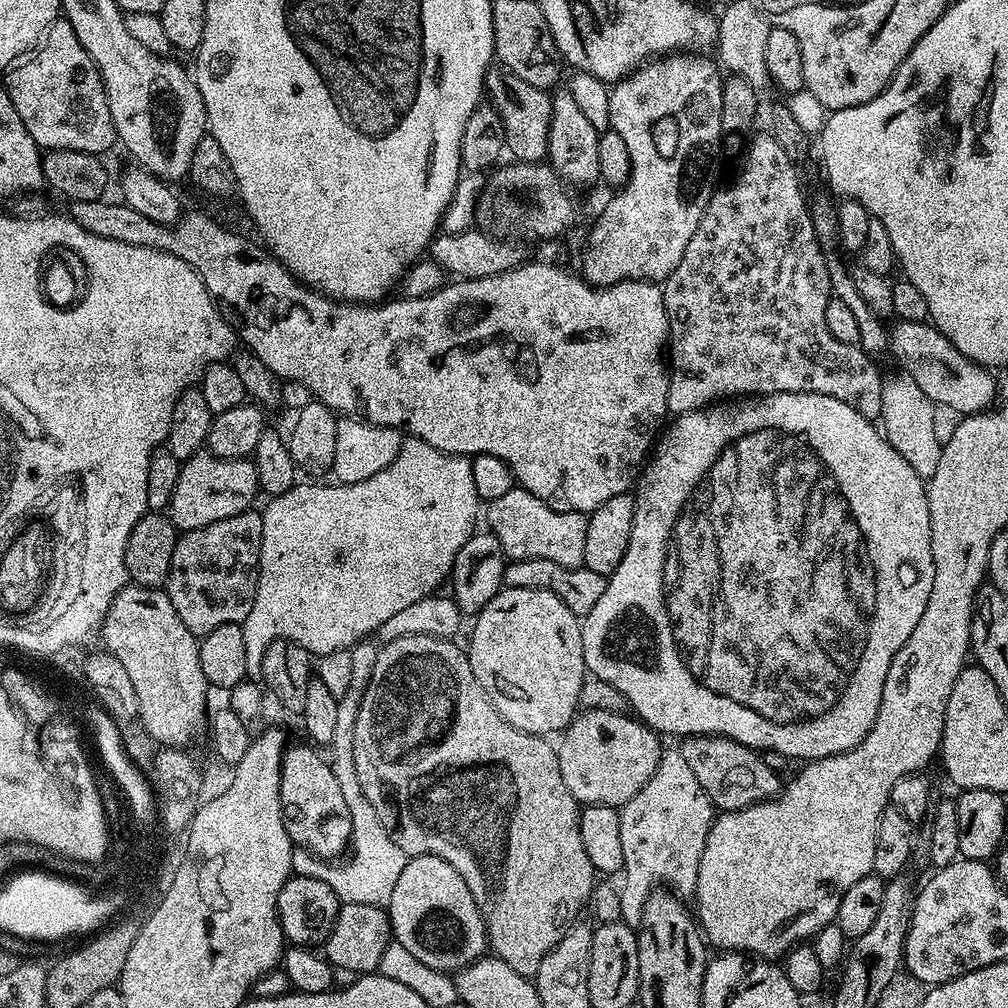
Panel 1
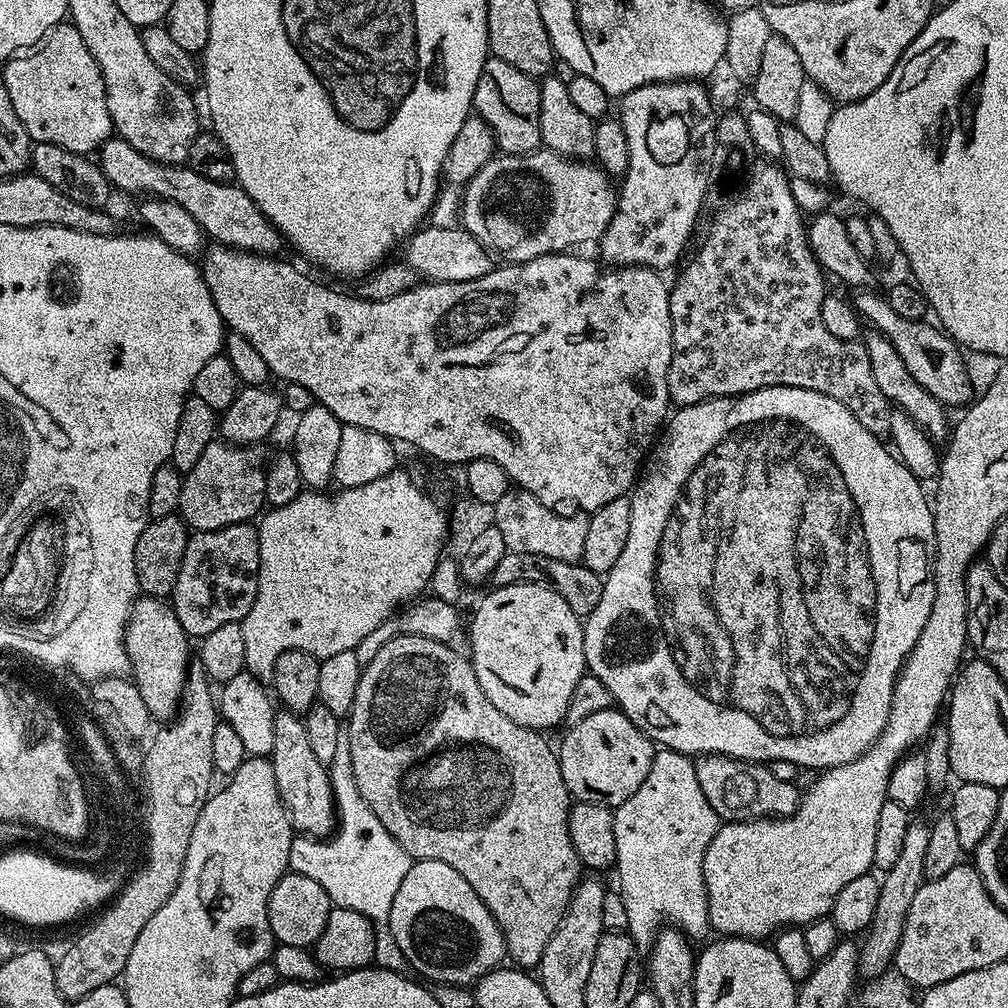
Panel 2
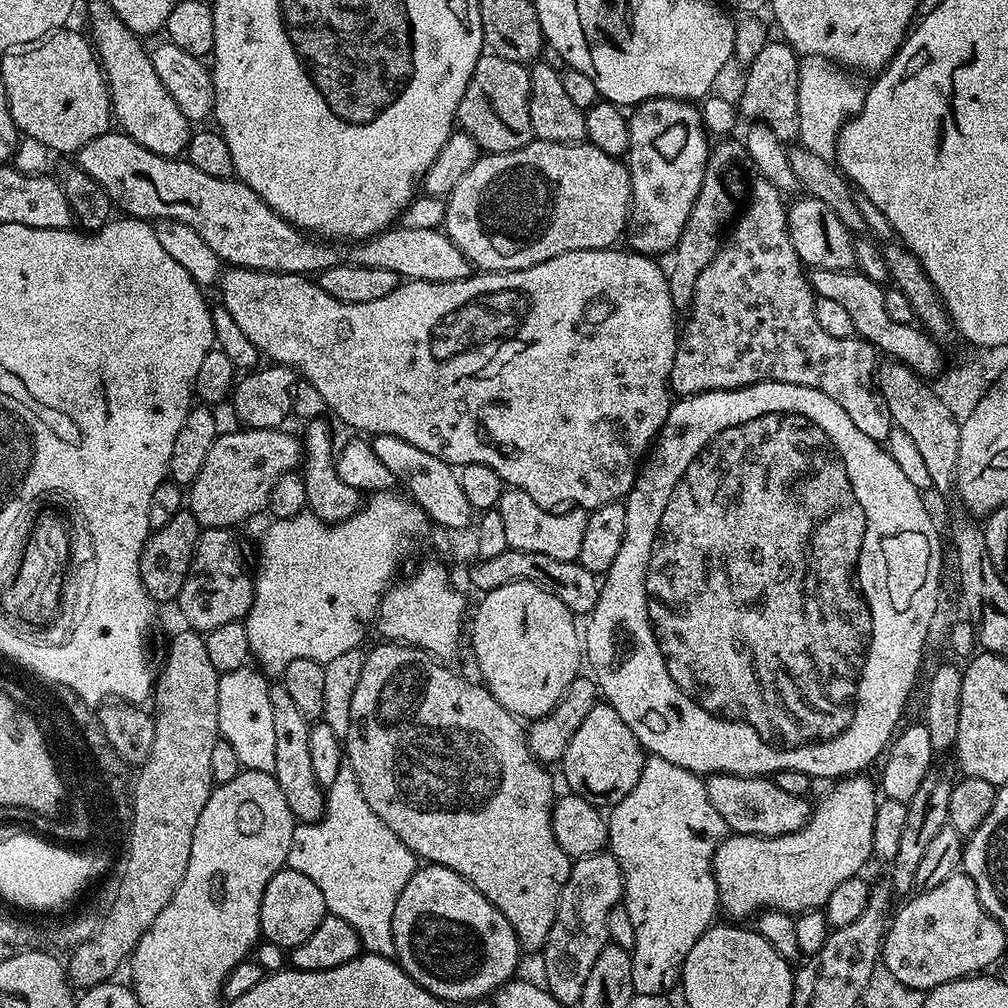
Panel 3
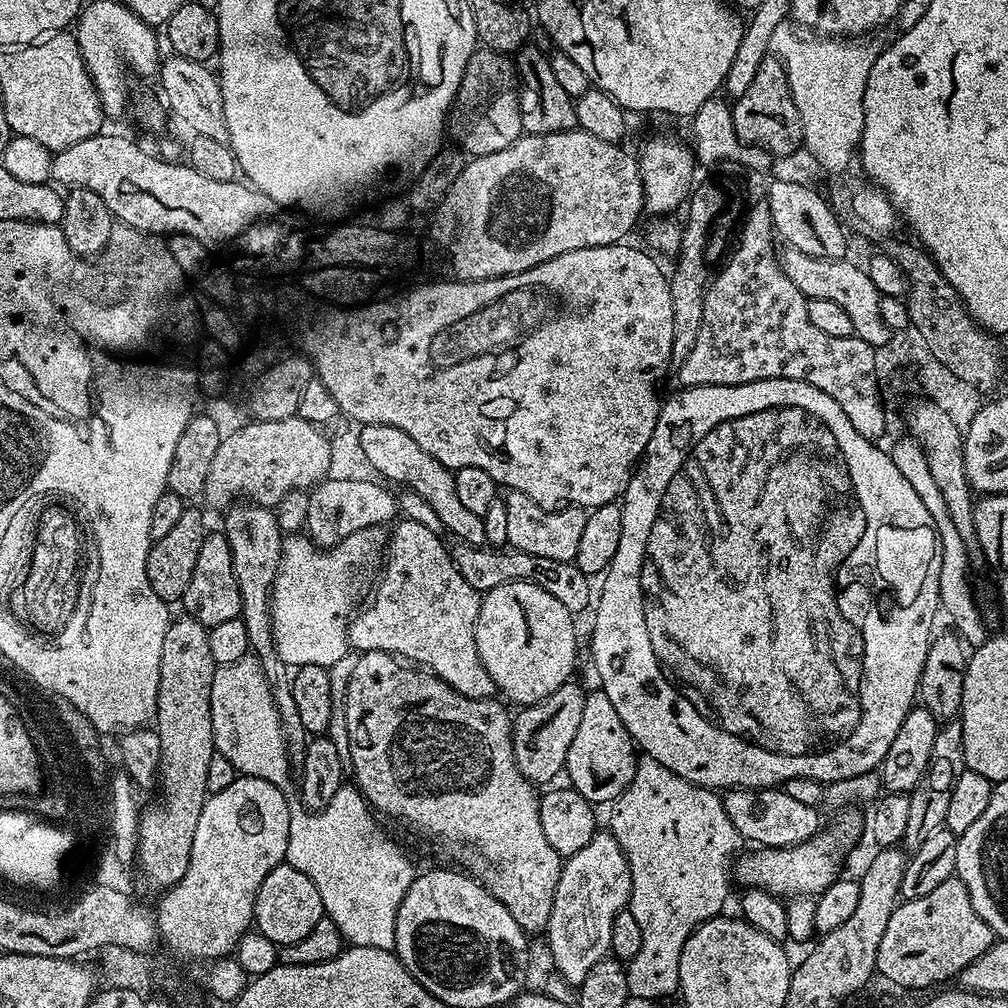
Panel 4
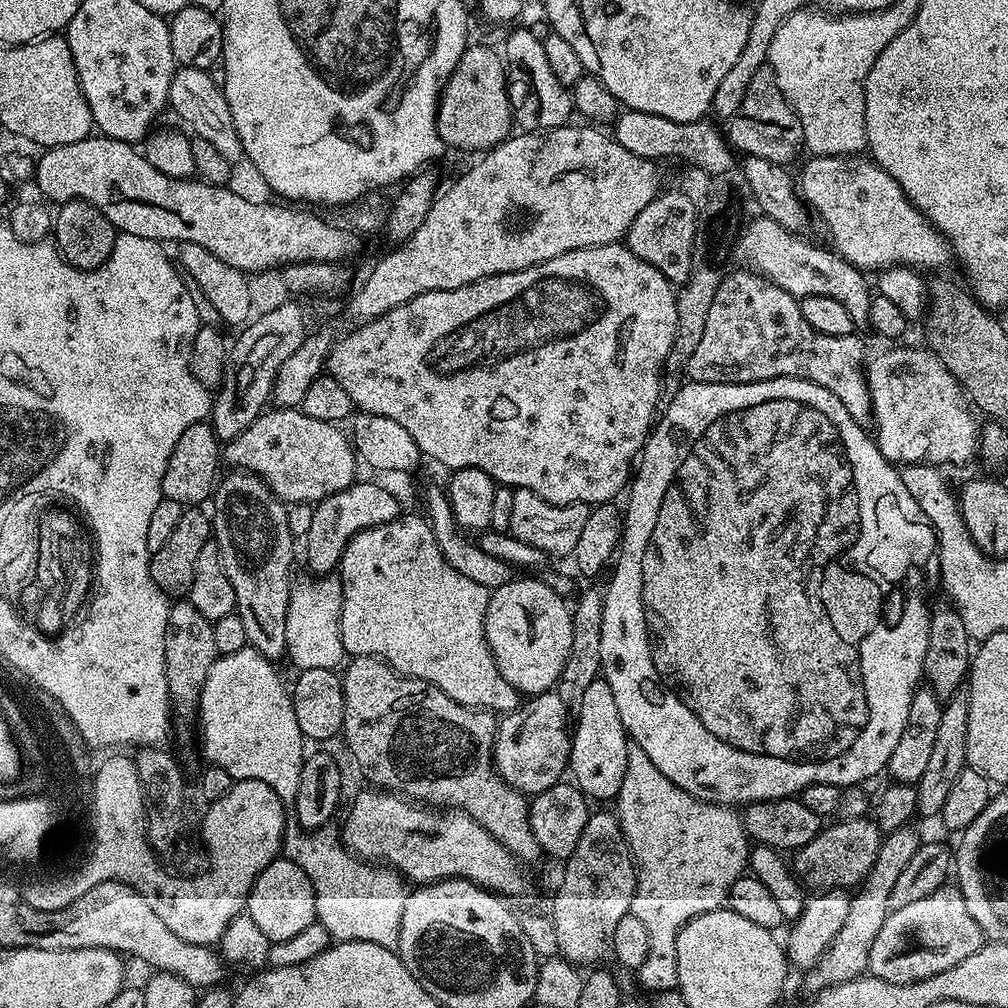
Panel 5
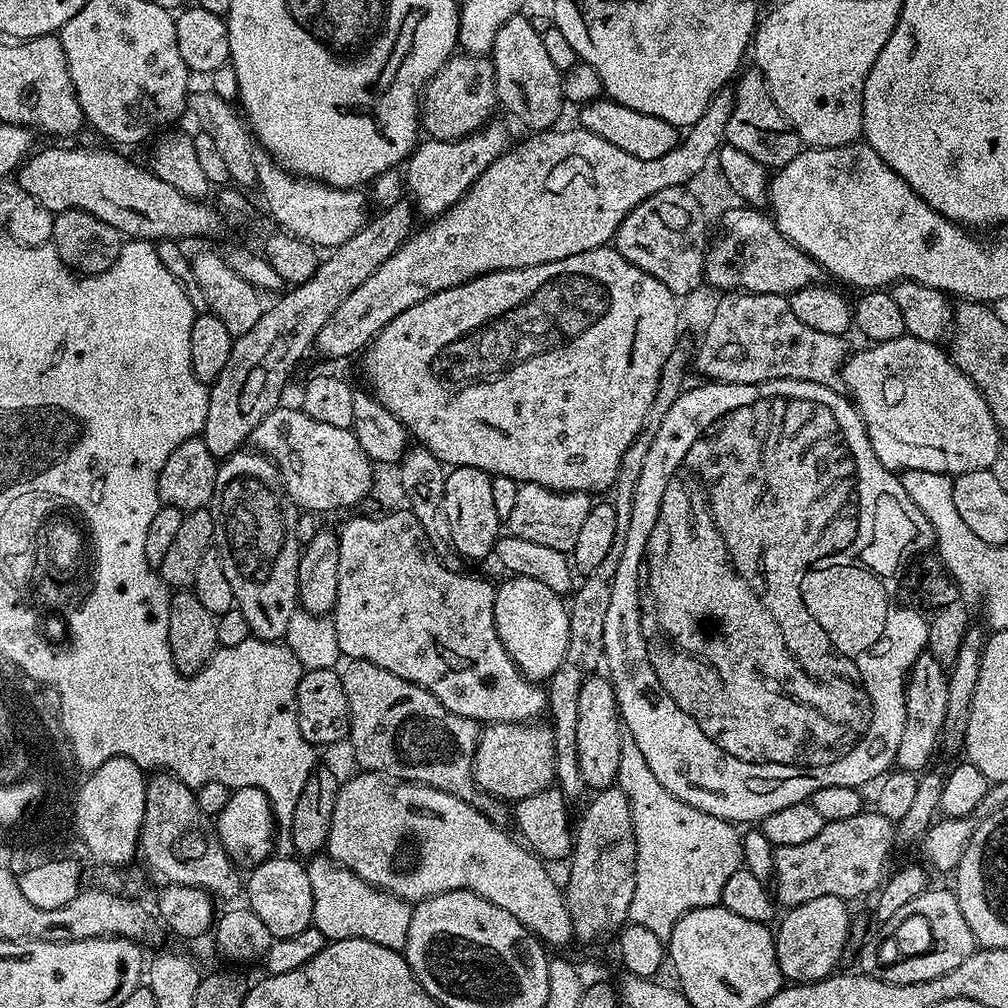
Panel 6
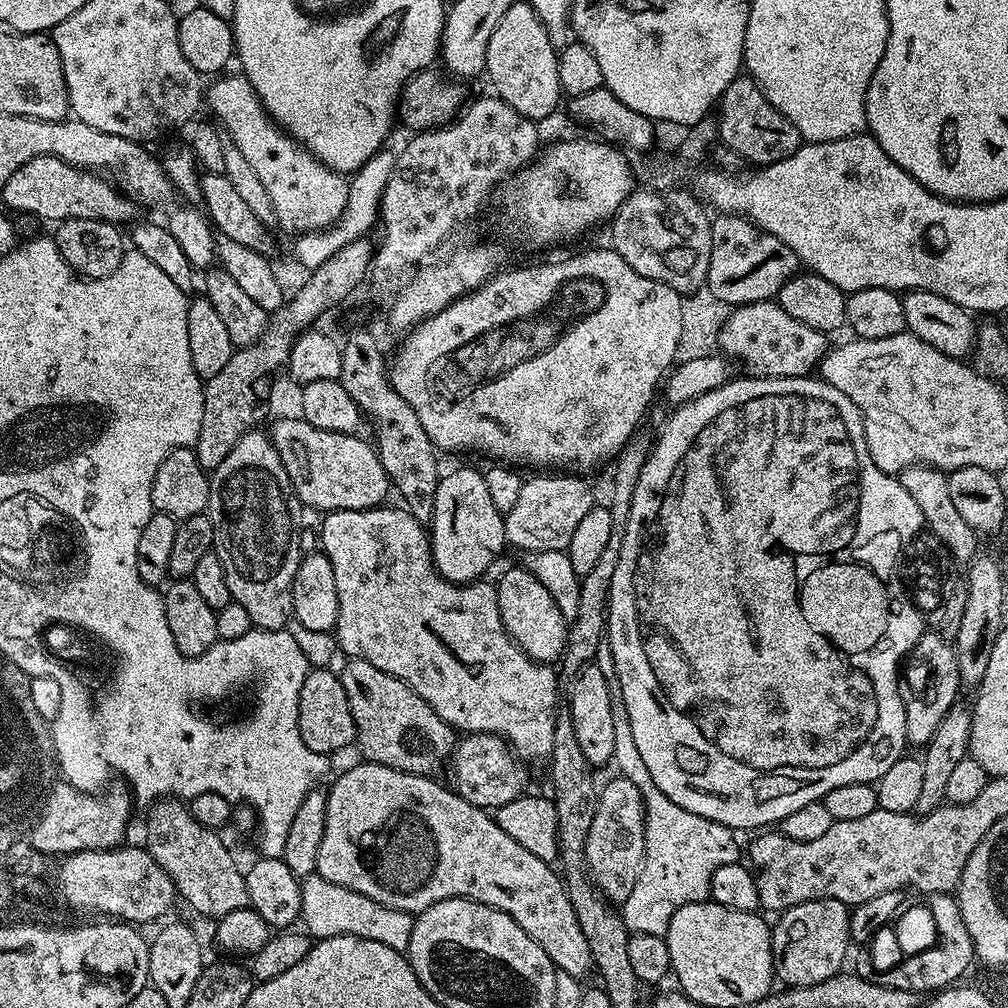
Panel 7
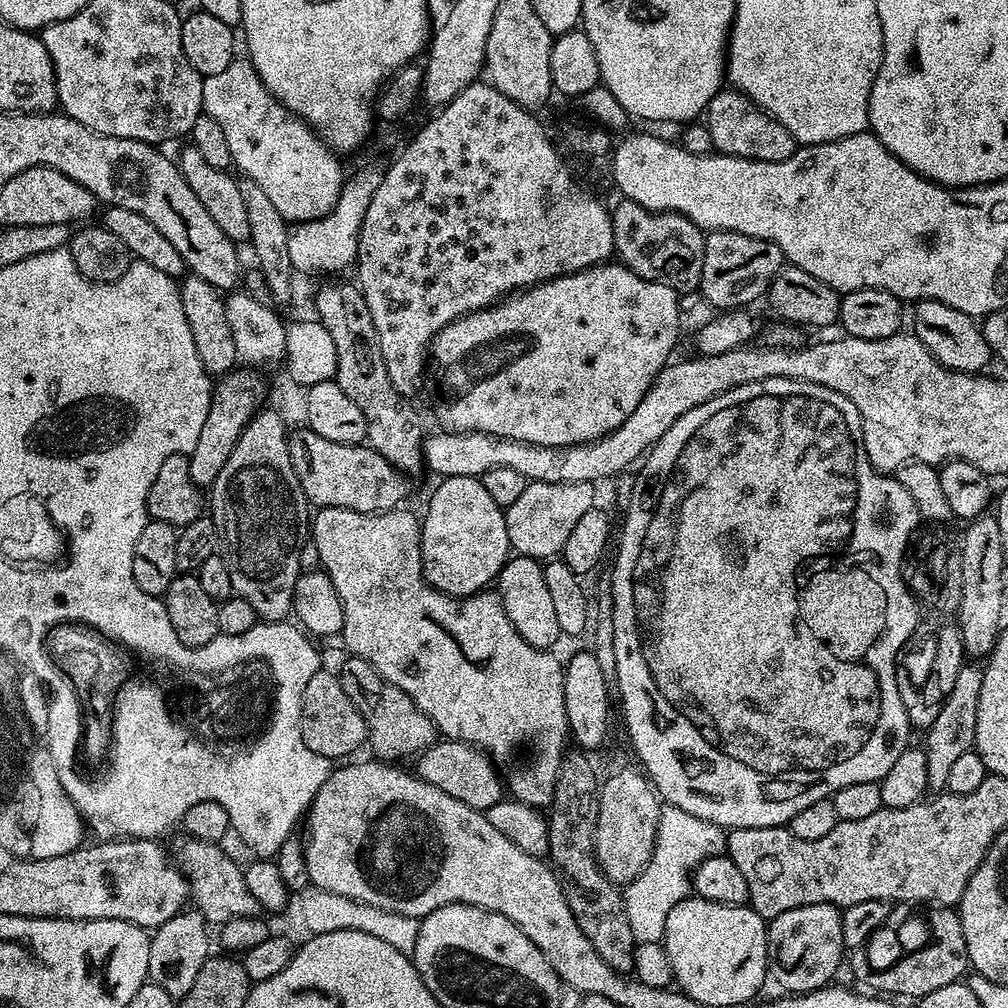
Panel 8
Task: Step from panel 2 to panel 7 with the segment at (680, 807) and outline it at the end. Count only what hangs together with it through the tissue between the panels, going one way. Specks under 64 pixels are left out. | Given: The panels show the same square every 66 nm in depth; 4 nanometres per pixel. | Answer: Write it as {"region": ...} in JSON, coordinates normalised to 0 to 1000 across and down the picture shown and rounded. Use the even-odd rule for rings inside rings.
{"region":[[[600,633],[593,641],[590,656],[593,665],[600,670],[601,681],[604,682],[605,704],[609,707],[609,755],[610,765],[620,770],[633,784],[639,793],[639,816],[651,821],[659,821],[663,813],[671,809],[667,817],[667,845],[640,844],[637,863],[647,865],[647,871],[667,871],[667,899],[671,905],[682,897],[693,897],[703,892],[702,873],[712,859],[731,856],[736,849],[736,841],[730,838],[731,826],[719,817],[708,815],[704,812],[696,812],[692,808],[685,808],[685,804],[672,802],[649,780],[649,772],[645,772],[645,764],[641,764],[641,756],[637,756],[637,748],[633,748],[633,740],[629,740],[629,728],[625,728],[625,708],[621,708],[621,696],[618,695],[617,679],[613,674],[612,662],[609,661],[608,646]]]}

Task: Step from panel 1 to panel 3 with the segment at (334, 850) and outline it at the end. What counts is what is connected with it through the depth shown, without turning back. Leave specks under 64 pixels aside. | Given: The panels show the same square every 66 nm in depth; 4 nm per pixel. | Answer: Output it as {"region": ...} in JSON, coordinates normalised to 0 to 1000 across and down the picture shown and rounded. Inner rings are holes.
{"region":[[[271,678],[266,684],[266,691],[272,704],[272,760],[269,767],[280,788],[284,788],[291,811],[298,815],[313,815],[323,803],[323,786],[315,772],[312,772],[308,756],[308,715],[298,707],[296,700],[292,700],[282,678]]]}

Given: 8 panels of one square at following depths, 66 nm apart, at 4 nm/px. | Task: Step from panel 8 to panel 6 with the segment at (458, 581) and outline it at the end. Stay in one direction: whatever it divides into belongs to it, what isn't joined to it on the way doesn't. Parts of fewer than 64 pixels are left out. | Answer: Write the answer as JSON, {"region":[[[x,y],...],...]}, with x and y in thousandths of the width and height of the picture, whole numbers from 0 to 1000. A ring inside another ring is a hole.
{"region":[[[470,462],[448,464],[440,474],[438,516],[453,552],[461,557],[484,556],[489,551],[491,538],[498,528],[494,506],[490,506],[488,473]]]}

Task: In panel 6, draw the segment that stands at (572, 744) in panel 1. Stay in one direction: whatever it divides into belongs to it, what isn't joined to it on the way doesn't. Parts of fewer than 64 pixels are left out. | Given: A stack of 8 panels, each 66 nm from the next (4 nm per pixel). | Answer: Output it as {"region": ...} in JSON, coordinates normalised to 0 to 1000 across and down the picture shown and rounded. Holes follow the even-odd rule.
{"region":[[[599,669],[581,673],[573,688],[573,760],[584,783],[605,782],[611,778],[613,751],[617,744],[616,721],[615,701],[611,698],[606,674]]]}

